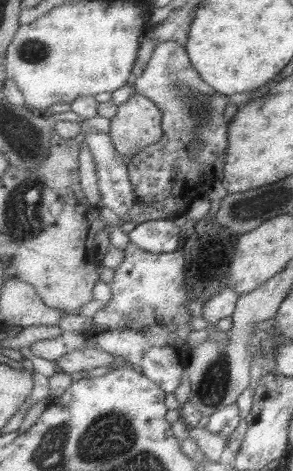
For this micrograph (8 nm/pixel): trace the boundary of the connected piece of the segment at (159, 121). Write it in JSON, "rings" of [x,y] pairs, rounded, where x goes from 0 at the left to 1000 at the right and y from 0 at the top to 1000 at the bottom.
{"rings":[[[464,195],[413,223],[403,246],[379,255],[369,282],[382,287],[403,321],[451,344],[498,312],[546,306],[563,287],[560,259],[553,229],[526,212]]]}

